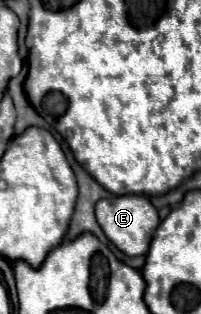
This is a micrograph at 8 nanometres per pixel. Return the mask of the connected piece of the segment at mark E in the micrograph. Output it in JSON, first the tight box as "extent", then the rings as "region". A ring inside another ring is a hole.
{"extent":[96,195,160,257],"region":[[[122,195],[122,197],[108,197],[96,203],[96,219],[104,231],[104,235],[128,257],[138,257],[148,251],[152,235],[160,223],[158,211],[144,195]]]}

